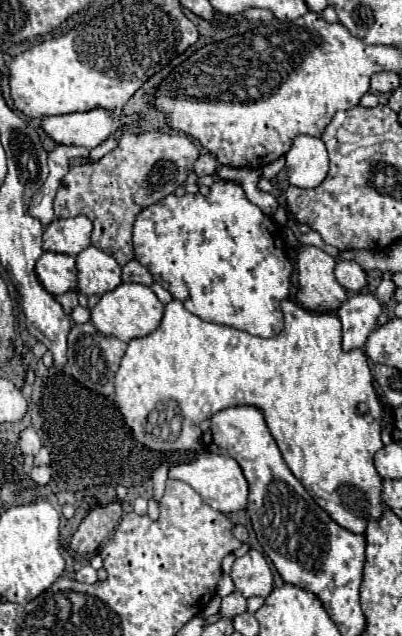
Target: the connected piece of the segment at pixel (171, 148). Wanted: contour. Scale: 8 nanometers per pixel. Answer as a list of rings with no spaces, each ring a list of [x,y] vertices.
[[[159,131],[123,133],[117,147],[103,159],[69,169],[55,197],[55,215],[89,217],[93,223],[91,243],[97,249],[111,253],[119,265],[125,265],[135,257],[131,233],[137,215],[145,207],[175,193],[177,187],[185,185],[187,173],[193,169],[197,157],[199,149],[187,135],[169,135]]]

